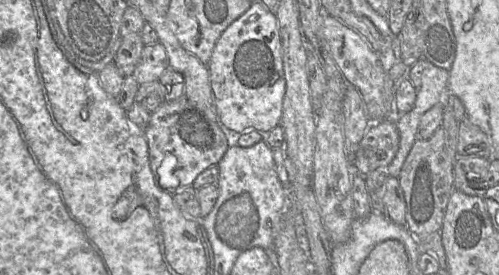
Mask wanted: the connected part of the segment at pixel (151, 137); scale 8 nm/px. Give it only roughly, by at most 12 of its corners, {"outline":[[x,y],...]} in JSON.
{"outline":[[185,96],[152,112],[144,135],[172,195],[230,146],[214,109]]}

